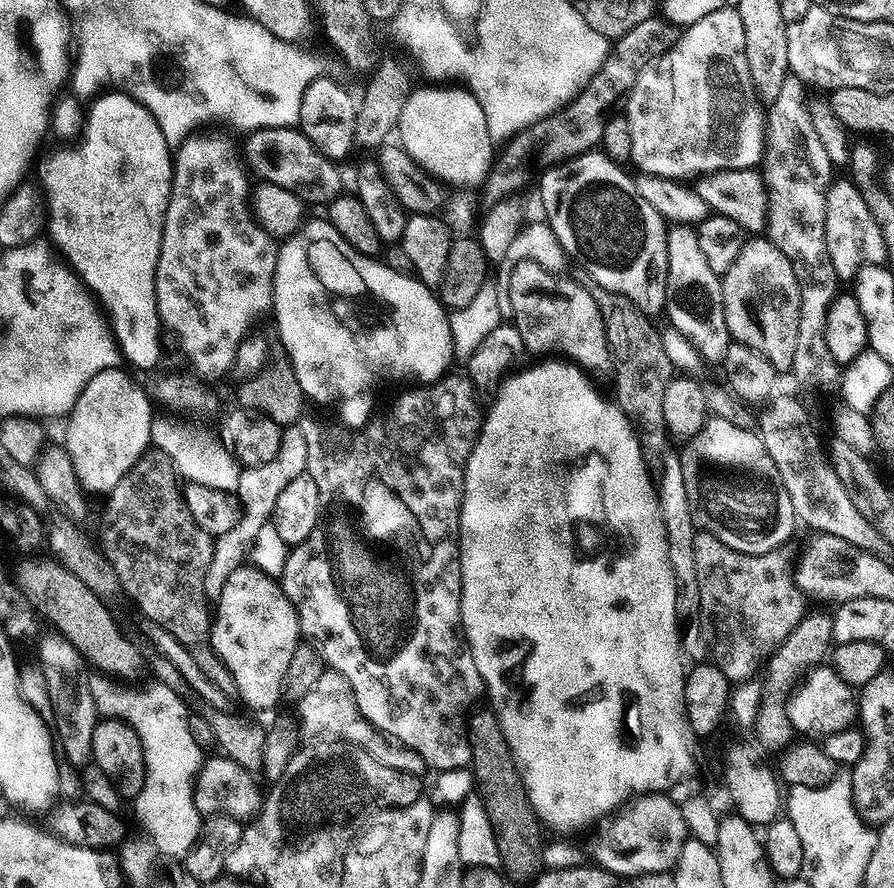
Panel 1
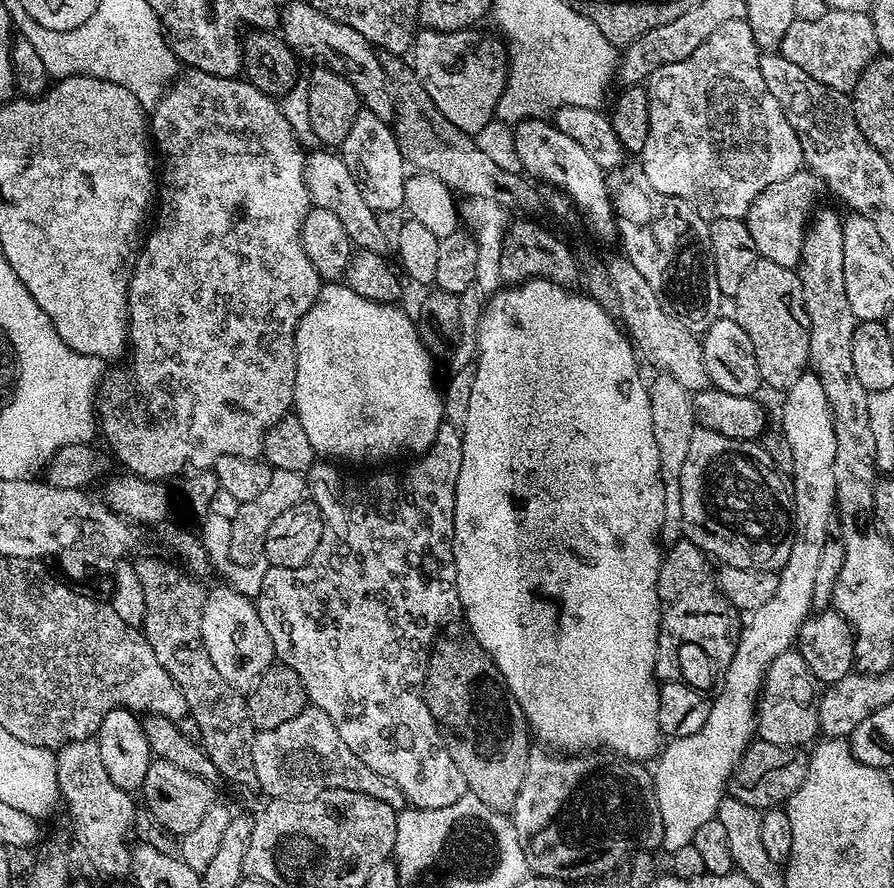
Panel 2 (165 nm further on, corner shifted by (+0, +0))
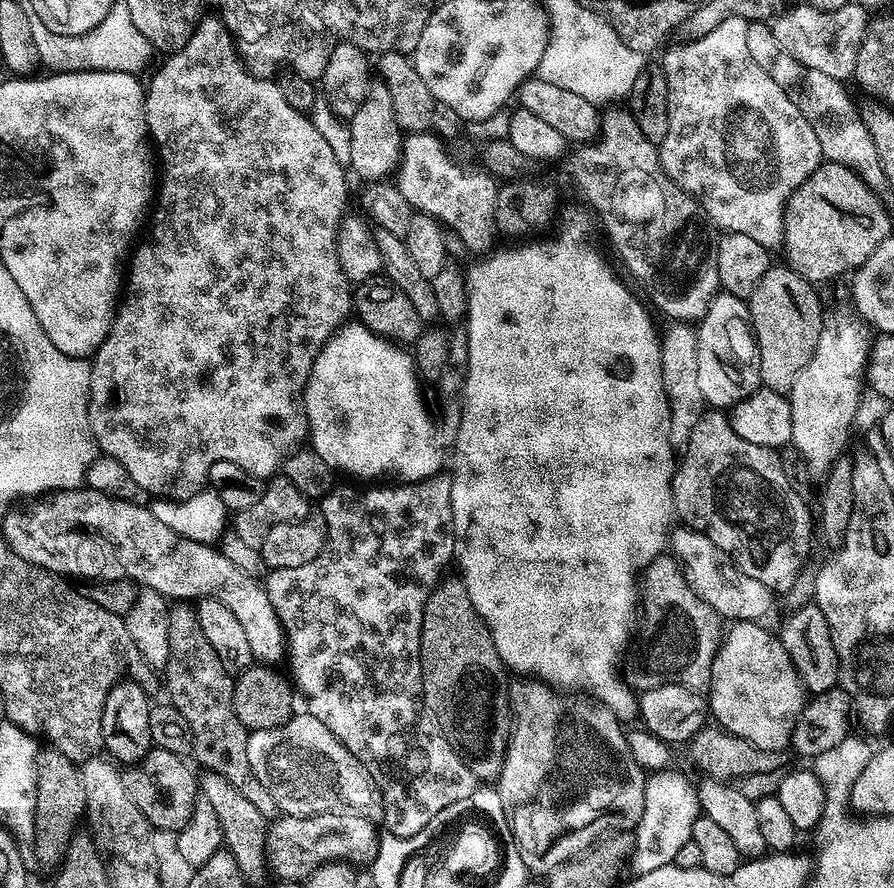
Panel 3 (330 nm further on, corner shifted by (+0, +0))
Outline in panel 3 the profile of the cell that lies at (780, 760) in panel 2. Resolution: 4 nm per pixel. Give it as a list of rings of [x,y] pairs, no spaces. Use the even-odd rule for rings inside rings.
[[[719,726],[700,728],[698,734],[694,734],[688,741],[686,751],[692,755],[693,762],[704,771],[703,775],[707,779],[722,782],[738,790],[738,794],[746,794],[746,798],[755,801],[764,796],[777,795],[779,784],[786,773],[783,760],[785,757],[781,753],[758,750],[758,746],[724,731]]]

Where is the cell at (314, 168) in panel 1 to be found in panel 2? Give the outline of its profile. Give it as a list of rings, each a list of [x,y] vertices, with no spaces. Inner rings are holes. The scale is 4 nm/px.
[[[332,150],[320,151],[324,152],[309,151],[304,161],[304,181],[313,205],[322,210],[330,210],[337,215],[342,226],[346,226],[346,232],[352,239],[353,245],[366,251],[387,253],[390,248],[389,233],[381,226],[377,209],[371,208],[366,198],[362,198],[362,190],[346,166],[343,155],[336,153],[335,156],[332,153],[335,151]]]

